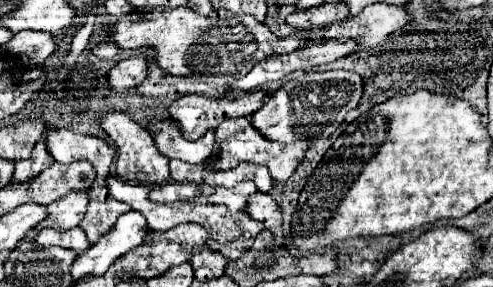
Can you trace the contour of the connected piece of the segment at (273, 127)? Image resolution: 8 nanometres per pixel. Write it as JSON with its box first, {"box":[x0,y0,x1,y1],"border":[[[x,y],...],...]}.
{"box":[250,70,362,144],"border":[[[350,70],[320,72],[320,82],[310,84],[290,80],[282,88],[278,88],[258,112],[252,114],[250,122],[262,136],[282,144],[292,144],[296,140],[328,138],[344,122],[346,114],[358,106],[362,92],[362,78]]]}

